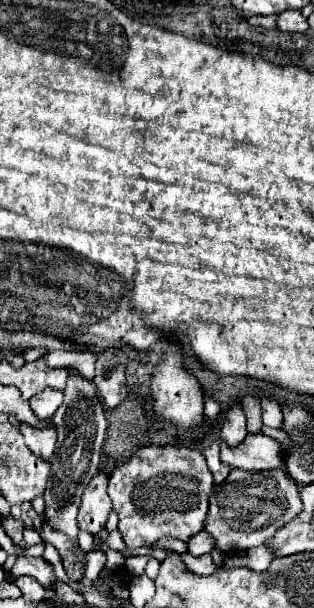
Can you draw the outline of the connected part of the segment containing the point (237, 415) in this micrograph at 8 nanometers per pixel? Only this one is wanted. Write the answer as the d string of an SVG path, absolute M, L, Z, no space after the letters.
M233 404L221 422L221 438L229 446L237 446L247 436L247 418L241 404Z

